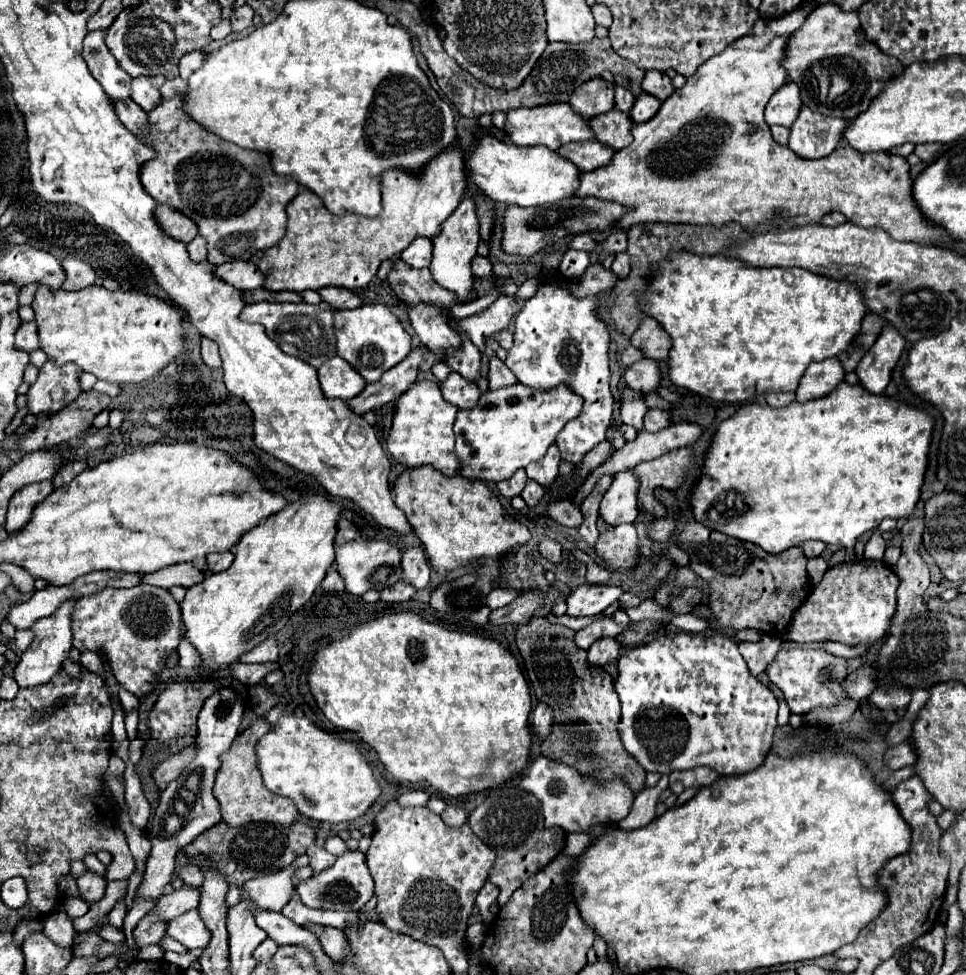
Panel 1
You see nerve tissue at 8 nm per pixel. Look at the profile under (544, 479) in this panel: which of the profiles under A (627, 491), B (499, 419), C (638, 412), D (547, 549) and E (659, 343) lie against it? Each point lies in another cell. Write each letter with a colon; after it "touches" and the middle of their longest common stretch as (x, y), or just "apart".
A: apart
B: touches (542, 456)
C: apart
D: apart
E: apart

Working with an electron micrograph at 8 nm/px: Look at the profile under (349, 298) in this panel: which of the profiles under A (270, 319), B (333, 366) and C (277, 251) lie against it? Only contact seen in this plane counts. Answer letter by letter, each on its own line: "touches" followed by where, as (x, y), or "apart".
A: touches (329, 304)
B: apart
C: touches (337, 287)

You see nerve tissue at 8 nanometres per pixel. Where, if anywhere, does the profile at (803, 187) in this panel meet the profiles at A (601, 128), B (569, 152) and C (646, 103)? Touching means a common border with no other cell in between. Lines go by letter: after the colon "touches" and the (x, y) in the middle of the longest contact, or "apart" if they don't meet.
A: touches (630, 142)
B: touches (600, 166)
C: touches (651, 117)

